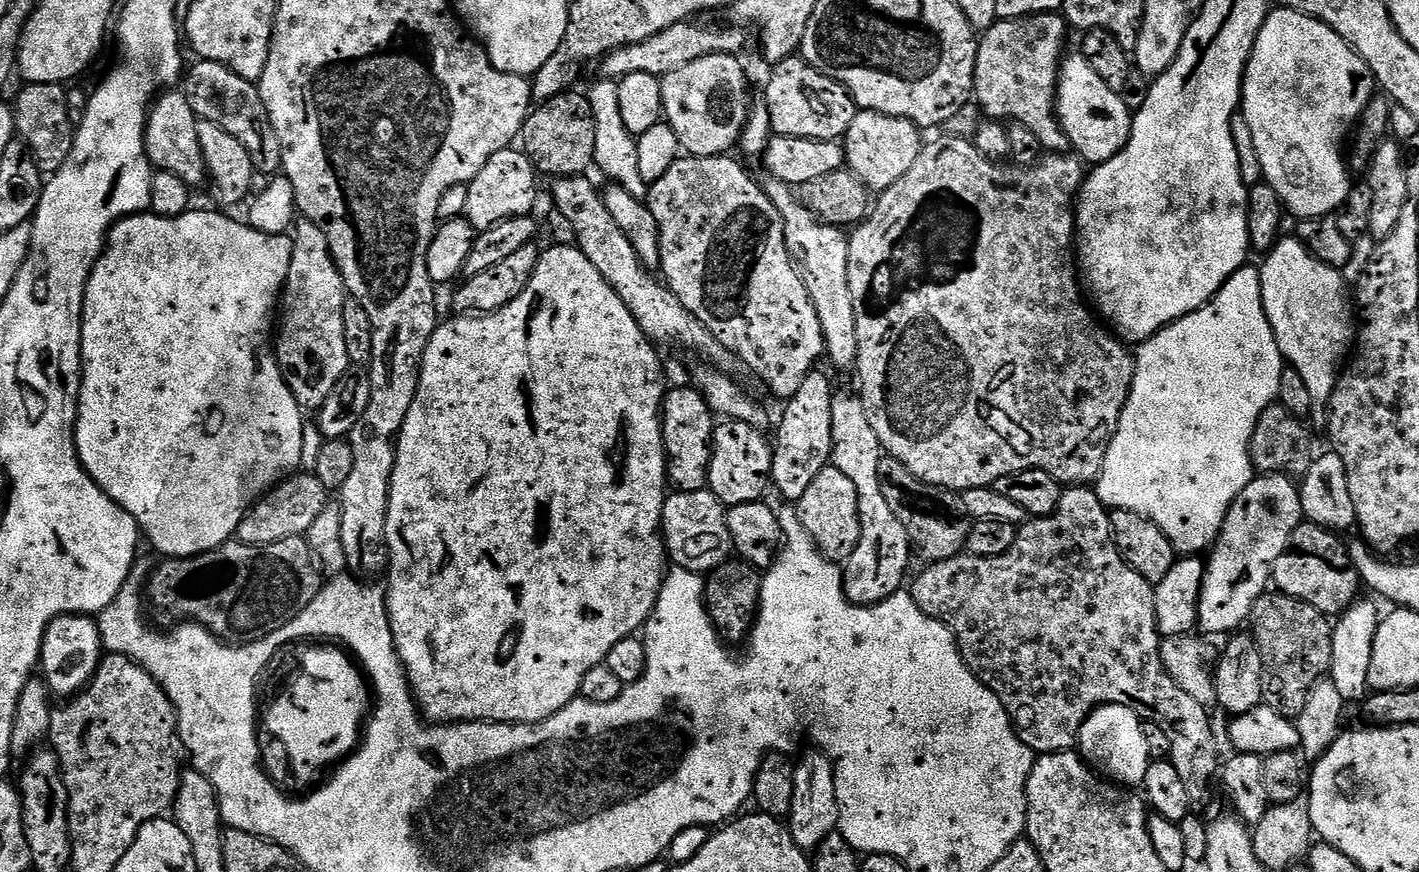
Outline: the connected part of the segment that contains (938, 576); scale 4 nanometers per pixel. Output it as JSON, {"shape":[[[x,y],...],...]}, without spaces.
{"shape":[[[1068,486],[1061,491],[1058,506],[1049,516],[1029,518],[1019,525],[1016,541],[1006,554],[998,554],[994,558],[982,558],[961,554],[949,560],[937,560],[927,565],[928,569],[910,584],[910,594],[914,602],[930,618],[934,618],[951,630],[956,640],[958,650],[964,659],[964,665],[975,674],[978,679],[987,686],[1002,702],[1006,714],[1012,720],[1012,726],[1016,729],[1016,736],[1034,754],[1045,752],[1067,752],[1077,747],[1080,727],[1097,707],[1103,704],[1117,704],[1129,707],[1140,719],[1150,724],[1162,726],[1166,730],[1166,738],[1170,738],[1170,759],[1174,767],[1178,769],[1178,775],[1182,783],[1186,785],[1186,794],[1190,794],[1193,805],[1200,803],[1208,796],[1212,788],[1212,780],[1217,779],[1222,767],[1222,756],[1216,753],[1216,736],[1212,733],[1212,720],[1209,709],[1198,706],[1170,674],[1166,674],[1166,666],[1162,666],[1160,657],[1161,634],[1156,625],[1156,611],[1154,610],[1154,585],[1146,580],[1120,555],[1115,538],[1112,536],[1111,518],[1109,509],[1098,498],[1095,487],[1092,486]]]}

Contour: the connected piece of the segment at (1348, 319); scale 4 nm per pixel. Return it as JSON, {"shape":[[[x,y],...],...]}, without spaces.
{"shape":[[[1298,238],[1291,239],[1277,240],[1272,251],[1263,257],[1264,264],[1259,265],[1264,313],[1274,330],[1287,367],[1298,370],[1298,375],[1308,387],[1313,405],[1324,406],[1334,394],[1342,369],[1354,348],[1354,312],[1350,307],[1349,289],[1348,292],[1344,289],[1344,280],[1340,277],[1343,276],[1341,269],[1326,266],[1318,258],[1311,256],[1307,246]]]}

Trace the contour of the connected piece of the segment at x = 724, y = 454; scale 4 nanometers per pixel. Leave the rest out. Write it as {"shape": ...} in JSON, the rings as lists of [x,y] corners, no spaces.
{"shape":[[[721,419],[716,425],[715,432],[712,433],[712,457],[708,467],[707,491],[714,493],[724,505],[725,509],[734,506],[749,504],[755,500],[765,499],[764,491],[769,491],[772,483],[772,445],[773,441],[764,437],[765,433],[761,429],[750,426],[746,422],[737,420]]]}

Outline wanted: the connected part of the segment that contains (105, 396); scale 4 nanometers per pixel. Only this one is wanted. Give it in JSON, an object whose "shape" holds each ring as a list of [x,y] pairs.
{"shape":[[[189,210],[181,216],[162,218],[151,214],[117,220],[108,230],[104,251],[88,279],[84,295],[84,321],[80,343],[80,405],[76,411],[76,452],[88,476],[136,519],[141,533],[164,558],[197,556],[228,543],[257,501],[300,468],[305,413],[290,394],[276,361],[274,317],[282,300],[292,261],[292,238],[254,230],[220,212]]]}

